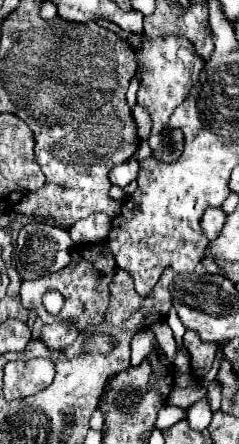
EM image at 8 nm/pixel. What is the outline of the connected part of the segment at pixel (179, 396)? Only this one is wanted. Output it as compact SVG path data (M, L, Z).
M173 387L173 391L167 397L167 403L185 411L191 403L195 403L197 399L201 399L203 395L205 395L205 389L203 387L187 387L187 389Z

